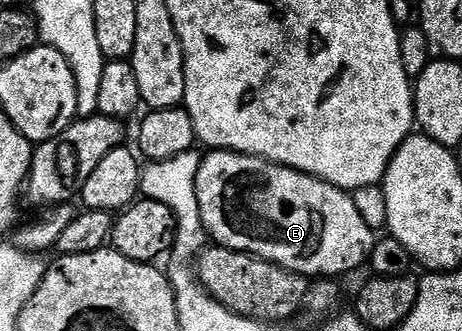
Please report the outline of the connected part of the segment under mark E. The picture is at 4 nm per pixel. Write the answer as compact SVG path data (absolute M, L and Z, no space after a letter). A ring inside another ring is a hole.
M208 150L203 155L203 160L197 173L195 182L197 189L197 201L201 205L201 217L203 226L206 227L208 236L218 246L228 247L234 251L244 251L247 255L254 255L257 259L264 259L270 263L276 263L279 267L284 267L290 271L296 271L299 275L308 277L339 277L335 275L347 275L350 271L355 271L359 266L368 262L371 248L377 242L376 232L365 225L365 221L357 213L357 208L353 205L350 194L341 187L334 187L331 183L326 183L324 179L318 179L315 175L307 175L303 171L294 171L292 167L283 167L279 163L271 163L268 159L259 159L255 155L243 155L240 151L217 151Z

